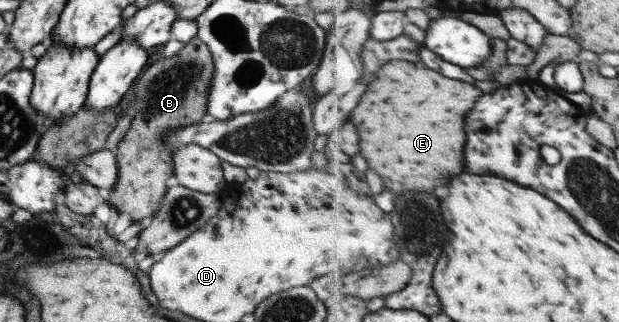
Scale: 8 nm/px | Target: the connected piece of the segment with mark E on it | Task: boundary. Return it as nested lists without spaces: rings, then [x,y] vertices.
[[[408,60],[389,61],[382,67],[382,71],[378,73],[378,79],[372,81],[370,85],[370,93],[366,93],[360,101],[360,107],[352,113],[352,121],[358,125],[360,135],[362,135],[362,155],[368,157],[368,163],[372,169],[376,169],[382,177],[388,189],[392,189],[394,193],[402,193],[402,191],[434,191],[434,187],[438,185],[448,185],[448,181],[454,175],[460,175],[464,171],[464,145],[466,145],[466,131],[464,131],[464,123],[466,123],[466,115],[468,111],[476,105],[476,101],[484,95],[482,89],[478,89],[476,85],[464,83],[464,81],[456,81],[456,79],[448,79],[438,71],[432,71],[428,67],[424,67],[424,63],[413,62]]]

